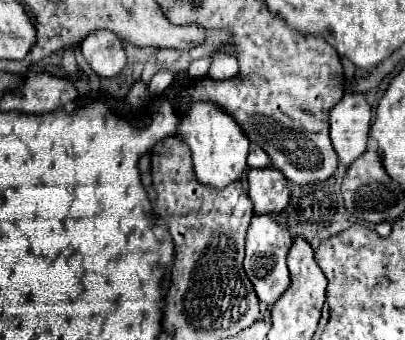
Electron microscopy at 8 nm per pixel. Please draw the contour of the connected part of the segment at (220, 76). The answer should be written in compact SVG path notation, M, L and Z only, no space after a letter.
M211 55L213 63L209 67L209 77L215 81L235 79L239 75L239 63L231 55Z

